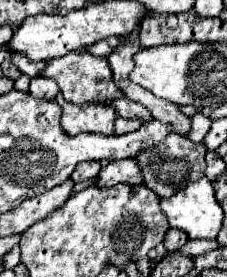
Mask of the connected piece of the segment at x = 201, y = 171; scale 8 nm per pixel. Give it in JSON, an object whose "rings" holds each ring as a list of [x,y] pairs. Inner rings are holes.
{"rings":[[[171,133],[165,141],[161,141],[161,145],[157,145],[157,149],[149,149],[149,153],[141,153],[141,157],[137,157],[145,177],[143,185],[147,185],[163,199],[173,197],[177,191],[205,175],[205,153],[207,149],[203,143],[193,143],[185,135]]]}

